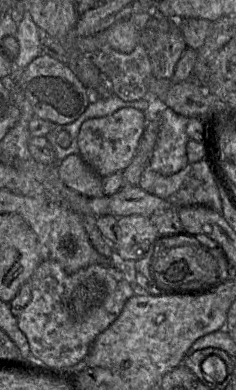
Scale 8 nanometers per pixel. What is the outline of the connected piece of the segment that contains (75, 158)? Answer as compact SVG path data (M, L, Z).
M78 154L67 156L57 163L61 181L69 189L88 196L102 197L102 178Z

